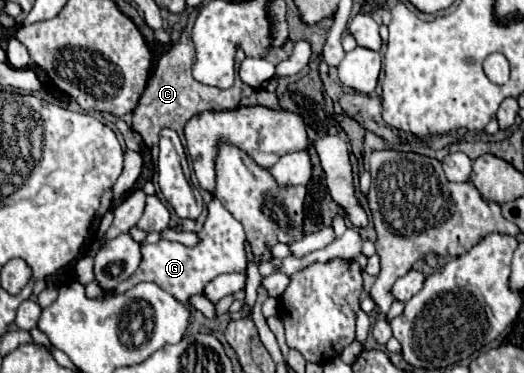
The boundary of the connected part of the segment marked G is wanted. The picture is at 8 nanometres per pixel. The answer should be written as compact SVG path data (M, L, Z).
M213 198L209 204L209 216L207 216L203 230L199 232L199 238L201 242L195 248L187 248L179 242L169 242L169 240L159 240L155 244L143 244L141 246L143 260L139 268L129 280L121 282L115 292L123 294L139 282L155 282L165 292L175 296L181 304L189 304L189 298L203 294L205 286L215 276L227 274L227 272L245 272L247 258L243 250L243 244L245 244L243 226L221 206L217 198Z

